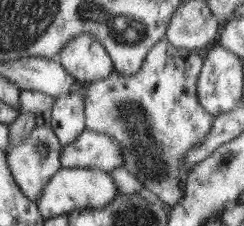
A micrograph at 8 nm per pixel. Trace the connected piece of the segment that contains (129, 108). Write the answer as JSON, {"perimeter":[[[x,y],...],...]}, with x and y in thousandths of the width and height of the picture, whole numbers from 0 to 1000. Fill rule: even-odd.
{"perimeter":[[[676,164],[619,212],[557,327],[492,327],[471,305],[434,354],[344,381],[348,558],[369,580],[443,593],[492,628],[508,739],[582,805],[615,876],[672,907],[676,929],[684,903],[713,912],[750,872],[758,788],[738,774],[738,735],[754,726],[754,681],[787,646],[836,628],[881,544],[877,504],[836,482],[816,447],[816,341],[836,270],[811,226],[721,208]]]}

